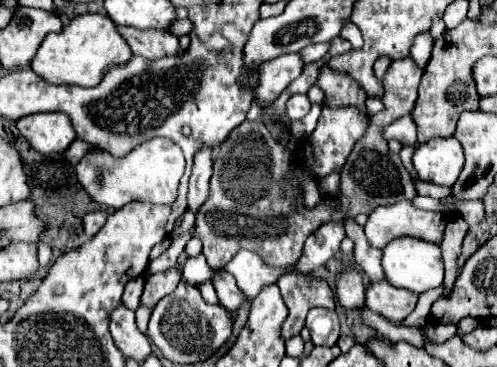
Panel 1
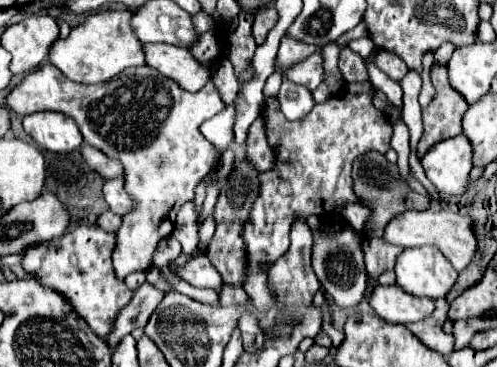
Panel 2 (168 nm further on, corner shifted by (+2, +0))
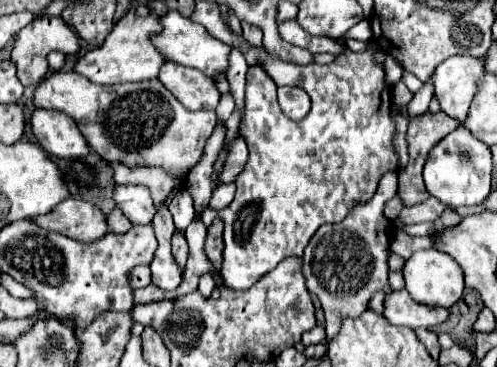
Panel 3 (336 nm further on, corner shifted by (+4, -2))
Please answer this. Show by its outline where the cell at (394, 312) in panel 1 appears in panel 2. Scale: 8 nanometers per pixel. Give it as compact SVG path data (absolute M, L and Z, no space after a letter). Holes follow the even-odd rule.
M377 285L371 299L371 309L389 323L415 323L435 311L435 301L405 293L399 285Z

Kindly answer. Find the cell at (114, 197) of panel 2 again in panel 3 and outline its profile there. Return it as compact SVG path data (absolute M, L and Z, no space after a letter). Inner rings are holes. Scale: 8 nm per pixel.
M115 185L113 199L133 225L147 225L157 213L150 190L143 185Z

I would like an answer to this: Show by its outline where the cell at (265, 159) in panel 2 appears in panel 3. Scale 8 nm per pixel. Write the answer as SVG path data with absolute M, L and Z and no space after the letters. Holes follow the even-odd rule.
M237 139L229 151L229 157L225 161L225 167L223 167L223 173L221 173L221 183L229 183L229 181L235 181L237 175L243 171L245 167L245 161L249 159L249 149L247 149L247 143L245 139Z

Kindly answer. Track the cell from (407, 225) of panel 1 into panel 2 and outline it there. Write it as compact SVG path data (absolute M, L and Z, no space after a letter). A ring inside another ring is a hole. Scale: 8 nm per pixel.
M449 209L441 211L405 211L399 217L391 219L385 227L383 239L401 245L401 247L421 247L421 245L435 245L439 251L451 261L451 265L461 271L469 265L469 261L477 255L477 237L473 229L473 219L467 215L453 213Z

